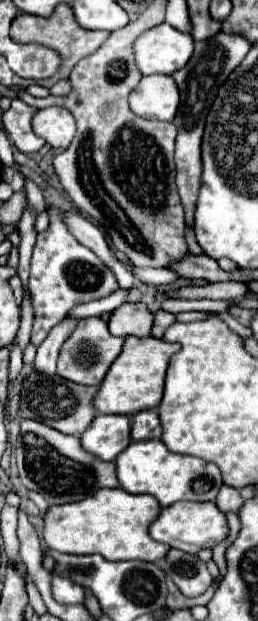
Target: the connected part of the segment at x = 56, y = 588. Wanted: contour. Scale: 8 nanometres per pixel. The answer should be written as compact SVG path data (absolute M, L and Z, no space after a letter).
M52 573L52 597L64 605L84 605L86 593L80 585L72 583L70 579Z

